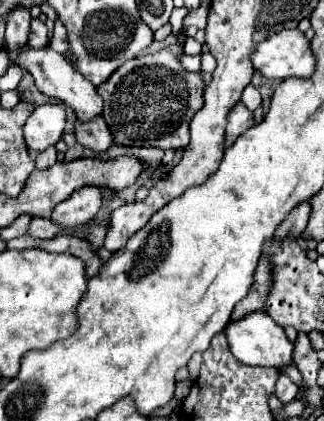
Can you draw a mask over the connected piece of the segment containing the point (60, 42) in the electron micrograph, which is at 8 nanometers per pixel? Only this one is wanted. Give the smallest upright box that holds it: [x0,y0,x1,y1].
[51,20,69,54]

